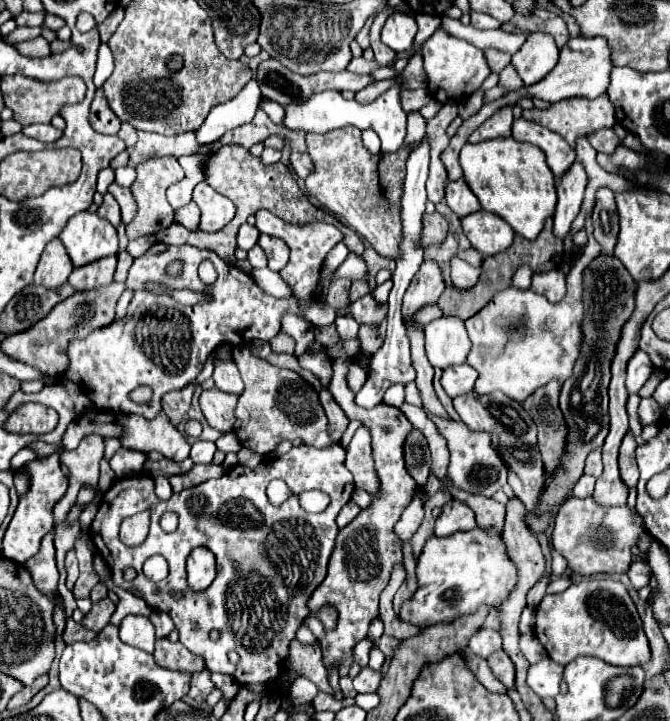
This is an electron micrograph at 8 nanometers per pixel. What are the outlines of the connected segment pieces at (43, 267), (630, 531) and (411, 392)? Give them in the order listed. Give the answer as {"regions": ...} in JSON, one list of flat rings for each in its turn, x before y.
{"regions":[[[54,239,46,245,38,269,34,273,34,283,44,285,48,289,58,289,66,283,68,275,72,273,74,265,66,253,66,247,60,239]],[[570,497,558,511,552,545,568,561,568,567,572,567,574,573,624,573,632,563,632,547,636,545,640,533,644,533,642,517,638,513,632,513,626,505,602,507,592,497]],[[414,381,405,385,405,401,417,407,422,406,420,392]]]}

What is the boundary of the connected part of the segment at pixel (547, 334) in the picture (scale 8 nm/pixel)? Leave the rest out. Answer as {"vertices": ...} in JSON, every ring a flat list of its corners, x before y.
{"vertices":[[590,229,588,245,584,247,582,257,566,275,567,291,560,303,548,303,548,299,536,295,530,289,522,291,508,287,496,293,494,301,490,301,482,311,466,321,466,329,472,341,468,365,480,373,474,387,476,393,488,395,492,391,502,391,510,399,522,403,538,387,550,383,552,379,558,383,570,379,582,349,582,275,598,251,598,243,594,241]]}

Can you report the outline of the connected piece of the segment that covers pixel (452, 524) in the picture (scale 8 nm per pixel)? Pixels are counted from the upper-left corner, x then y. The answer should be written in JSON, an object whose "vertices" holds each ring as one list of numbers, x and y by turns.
{"vertices":[[450,499,444,507,440,517,436,519,434,535,452,535,456,531,470,531,474,529,474,511,466,507,466,503,460,503,456,499]]}

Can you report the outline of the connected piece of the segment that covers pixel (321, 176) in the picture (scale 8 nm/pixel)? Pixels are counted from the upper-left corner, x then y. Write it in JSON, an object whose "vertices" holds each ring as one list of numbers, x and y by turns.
{"vertices":[[420,113,408,115,406,143,394,153,372,155,360,139,360,129,342,127,324,135,306,133,306,147,314,161,314,173,306,179,308,193,332,215,342,217,356,233,360,233,378,255,386,259,398,257,398,239,402,239,402,221,398,211,398,199,402,197,402,179,406,177,406,159,412,153,412,145,420,143,426,135,426,121]]}

